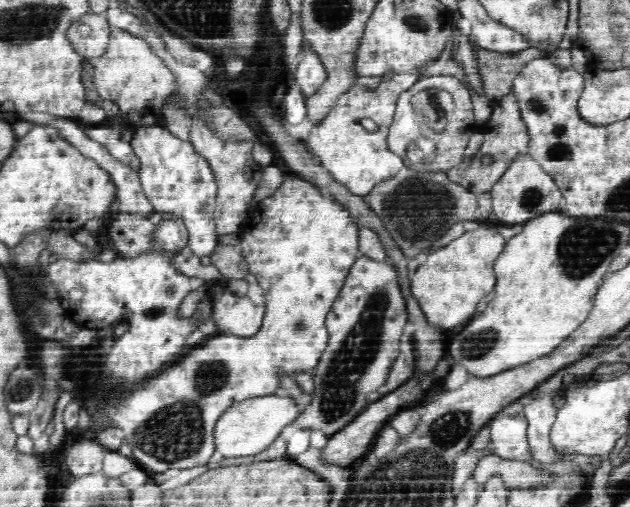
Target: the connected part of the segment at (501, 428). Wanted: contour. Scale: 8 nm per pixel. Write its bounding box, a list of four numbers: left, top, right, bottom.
[490,415,528,461]

